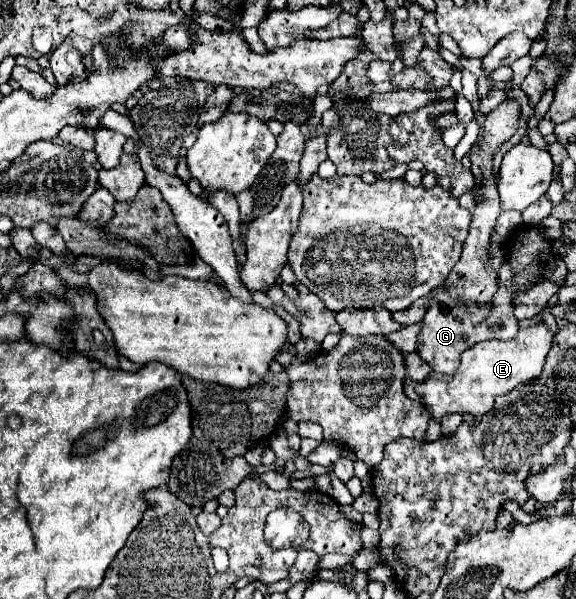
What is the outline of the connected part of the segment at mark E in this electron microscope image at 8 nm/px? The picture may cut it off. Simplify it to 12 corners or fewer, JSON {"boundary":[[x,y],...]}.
{"boundary":[[541,323],[463,351],[451,375],[415,391],[437,423],[479,421],[495,397],[539,377],[553,333]]}

